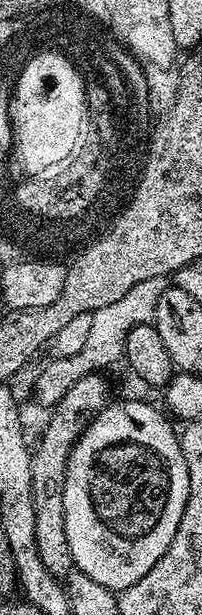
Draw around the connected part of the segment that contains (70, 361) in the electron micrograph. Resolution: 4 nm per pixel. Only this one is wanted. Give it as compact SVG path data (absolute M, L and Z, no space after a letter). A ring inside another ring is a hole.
M154 277L143 280L129 288L127 292L116 303L107 304L93 313L92 331L88 333L84 347L77 352L76 356L52 357L38 374L33 386L33 396L36 404L45 408L54 409L60 402L61 397L85 375L104 371L104 366L119 363L124 359L127 350L129 332L143 323L152 323L155 319L156 308L161 296L168 288L168 281L163 277Z

